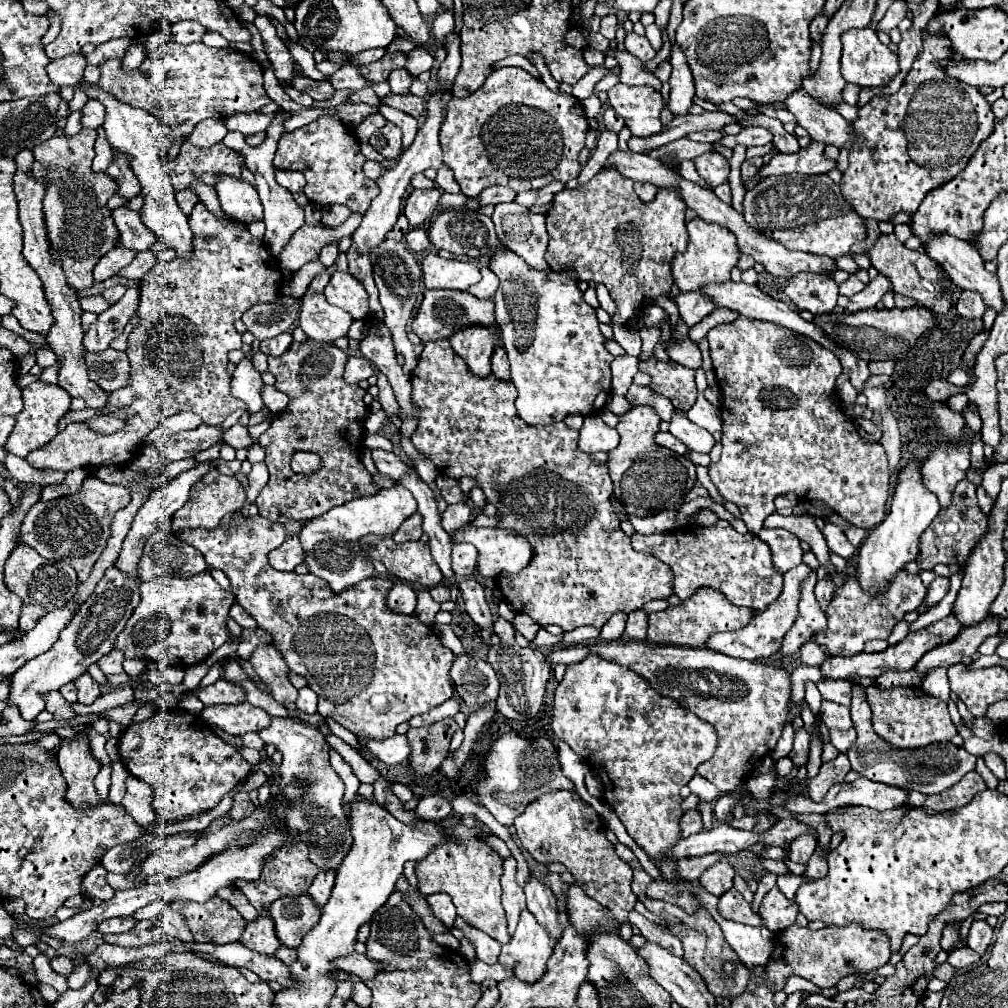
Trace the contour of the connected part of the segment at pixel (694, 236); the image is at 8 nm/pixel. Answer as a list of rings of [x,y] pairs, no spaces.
[[[698,217],[690,223],[686,223],[688,229],[688,247],[684,253],[678,253],[672,259],[672,277],[674,285],[686,293],[686,291],[698,291],[710,283],[724,283],[730,281],[730,271],[736,267],[740,251],[736,245],[736,237],[728,233],[728,229],[712,223],[704,223]]]

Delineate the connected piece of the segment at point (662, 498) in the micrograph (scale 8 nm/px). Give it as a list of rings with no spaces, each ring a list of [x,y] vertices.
[[[640,405],[624,413],[616,427],[620,433],[620,445],[608,453],[608,473],[614,483],[614,497],[624,507],[626,515],[648,517],[660,511],[678,509],[696,483],[696,469],[688,457],[680,457],[678,453],[654,443],[658,423],[658,415],[650,407]]]

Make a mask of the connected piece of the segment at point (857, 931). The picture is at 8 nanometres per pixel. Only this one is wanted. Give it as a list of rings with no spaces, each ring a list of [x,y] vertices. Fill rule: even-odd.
[[[848,923],[842,927],[824,927],[812,931],[808,927],[792,925],[776,937],[774,951],[766,963],[768,981],[776,985],[776,991],[784,989],[788,975],[800,975],[818,987],[834,987],[838,979],[850,973],[868,973],[890,959],[890,937],[880,929],[864,929],[860,923]]]

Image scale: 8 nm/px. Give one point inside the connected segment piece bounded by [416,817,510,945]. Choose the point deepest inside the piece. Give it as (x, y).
(470, 872)

